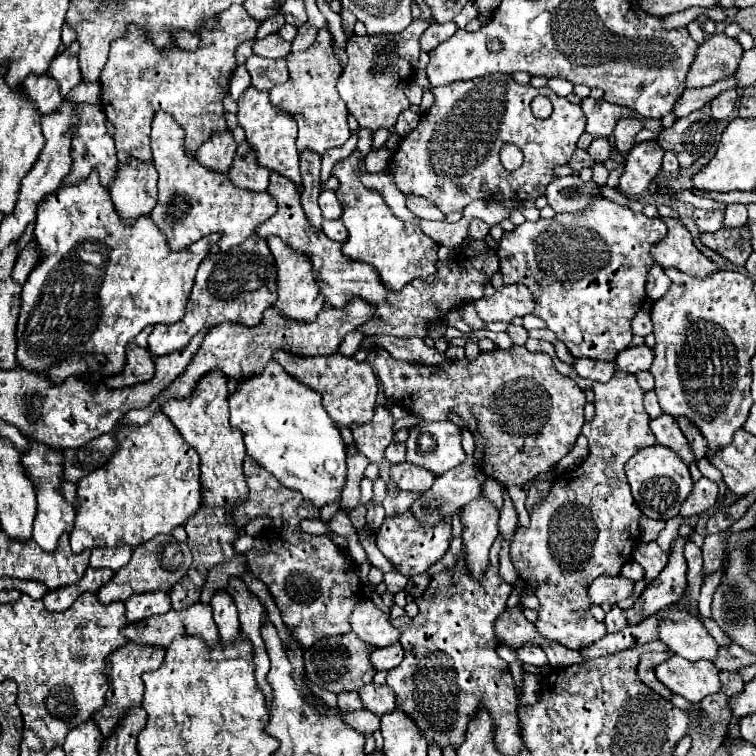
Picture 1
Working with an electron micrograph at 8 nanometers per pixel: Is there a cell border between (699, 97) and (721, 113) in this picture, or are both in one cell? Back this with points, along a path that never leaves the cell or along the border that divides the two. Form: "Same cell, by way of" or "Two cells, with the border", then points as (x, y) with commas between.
Two cells, with the border (709, 106), (711, 100), (713, 100), (713, 98), (716, 98), (721, 92), (732, 89), (739, 90)

